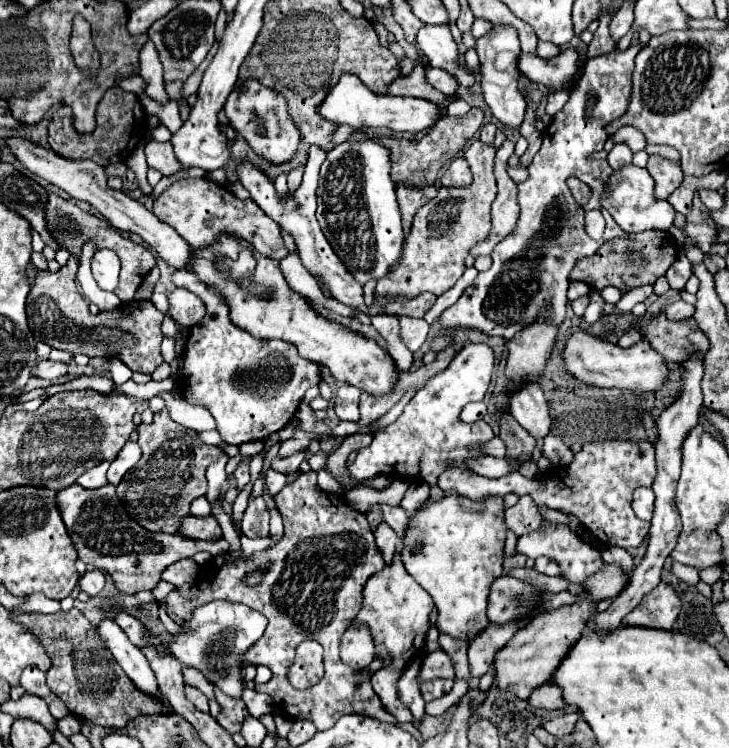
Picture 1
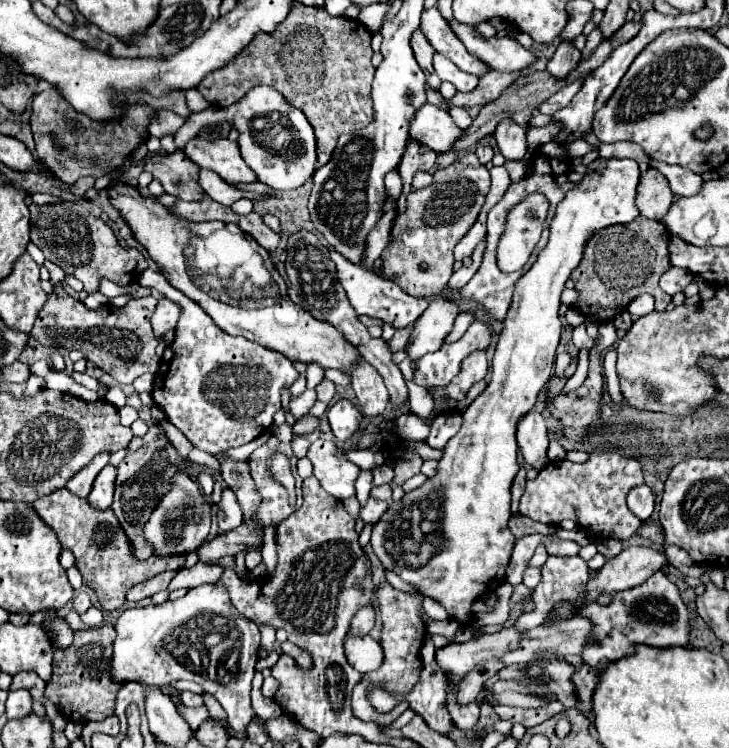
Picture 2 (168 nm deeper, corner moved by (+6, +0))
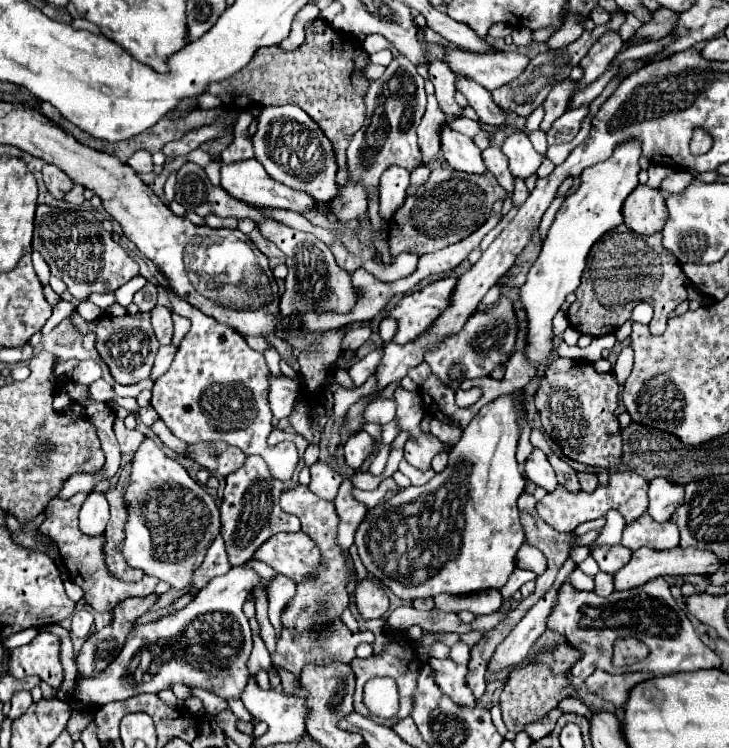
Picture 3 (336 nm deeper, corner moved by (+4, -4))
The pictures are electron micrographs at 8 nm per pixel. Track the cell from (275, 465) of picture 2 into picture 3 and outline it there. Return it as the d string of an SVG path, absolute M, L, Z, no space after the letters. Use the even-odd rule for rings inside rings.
M167 289L167 295L171 299L173 313L191 321L191 331L181 341L167 373L153 385L153 409L181 441L225 441L227 445L239 447L245 455L261 455L271 477L287 483L295 471L299 455L291 441L267 447L267 435L273 429L273 413L267 399L271 371L263 353L253 351L237 331L207 317L197 307L177 297L171 289Z

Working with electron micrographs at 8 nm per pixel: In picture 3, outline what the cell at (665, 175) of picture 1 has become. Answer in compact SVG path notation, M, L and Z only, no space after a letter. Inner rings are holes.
M639 185L627 197L623 215L625 215L625 225L629 225L633 231L637 231L641 235L651 235L651 233L663 229L669 211L667 211L661 189L653 189L649 185Z

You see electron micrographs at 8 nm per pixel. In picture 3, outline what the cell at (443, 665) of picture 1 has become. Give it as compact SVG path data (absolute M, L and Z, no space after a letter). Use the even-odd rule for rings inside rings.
M457 641L453 647L451 647L451 659L455 663L463 663L467 665L469 663L469 657L471 657L471 647L463 641Z

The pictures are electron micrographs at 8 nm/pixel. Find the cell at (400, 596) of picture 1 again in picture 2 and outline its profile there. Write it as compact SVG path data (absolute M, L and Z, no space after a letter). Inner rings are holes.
M389 583L379 587L377 595L379 595L381 617L383 617L383 629L381 629L383 665L379 669L371 671L371 673L365 673L365 677L355 685L351 705L353 705L355 717L359 717L361 721L373 721L373 723L381 723L381 725L391 725L405 709L409 709L409 703L403 701L389 713L377 713L377 711L373 711L373 707L367 701L367 687L373 685L373 683L383 683L389 691L407 695L411 691L411 687L415 687L415 683L419 681L419 673L423 669L423 663L419 659L419 649L423 645L423 639L425 639L427 631L425 631L425 623L423 623L421 613L419 613L419 607L421 607L421 601L423 601L421 597L413 597L413 595L403 593L403 591L397 591Z

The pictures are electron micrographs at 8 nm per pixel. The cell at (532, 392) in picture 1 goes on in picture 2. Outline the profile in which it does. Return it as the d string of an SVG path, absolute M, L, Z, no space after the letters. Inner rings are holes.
M529 411L521 421L517 429L517 445L521 453L521 461L537 471L541 471L549 459L545 455L549 439L547 439L547 427L543 417L537 411Z

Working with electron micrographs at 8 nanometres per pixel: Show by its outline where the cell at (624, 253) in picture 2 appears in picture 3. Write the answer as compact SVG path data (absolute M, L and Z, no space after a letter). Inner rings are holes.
M627 225L615 227L605 233L589 251L587 267L583 271L581 285L575 295L577 301L569 307L567 317L571 327L585 335L607 335L615 333L629 317L639 301L647 301L655 309L651 321L653 333L663 333L669 313L687 299L685 275L677 265L677 257L667 251L661 243L661 231L653 235L639 235Z

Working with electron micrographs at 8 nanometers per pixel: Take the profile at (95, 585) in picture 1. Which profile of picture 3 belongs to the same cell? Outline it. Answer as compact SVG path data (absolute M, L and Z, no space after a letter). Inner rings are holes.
M77 609L77 611L73 613L73 627L71 627L71 633L73 633L75 637L85 639L85 637L89 635L91 627L93 627L93 615L91 615L87 609Z

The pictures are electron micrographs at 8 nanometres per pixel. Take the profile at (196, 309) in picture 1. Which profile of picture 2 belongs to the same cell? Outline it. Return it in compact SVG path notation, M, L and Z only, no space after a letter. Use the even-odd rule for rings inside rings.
M165 297L159 299L157 309L155 309L153 317L151 317L153 333L155 333L155 339L159 341L159 345L157 345L157 355L159 355L159 357L163 355L163 351L165 351L165 347L167 347L165 343L161 343L161 337L163 337L167 331L175 329L179 315L181 315L181 309L179 309L173 301L169 301L169 299L165 299Z

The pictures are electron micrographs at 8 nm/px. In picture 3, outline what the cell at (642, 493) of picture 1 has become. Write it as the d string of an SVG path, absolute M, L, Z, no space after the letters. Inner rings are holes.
M653 479L649 483L649 507L647 507L647 513L663 523L669 519L669 515L681 505L681 499L683 499L683 487L681 485L675 485L667 479Z

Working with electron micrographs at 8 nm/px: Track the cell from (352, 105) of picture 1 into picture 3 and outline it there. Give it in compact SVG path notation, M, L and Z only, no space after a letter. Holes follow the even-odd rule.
M449 123L441 125L439 129L441 137L441 151L445 155L445 161L457 169L457 171L467 171L467 173L485 173L485 165L481 159L481 149L475 147L473 139L453 131Z

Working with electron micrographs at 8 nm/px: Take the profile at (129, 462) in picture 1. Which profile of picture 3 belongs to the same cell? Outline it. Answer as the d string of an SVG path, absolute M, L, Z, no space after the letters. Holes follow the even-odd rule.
M93 491L79 513L79 527L85 531L85 535L101 535L105 531L105 525L109 521L109 503L105 493Z

